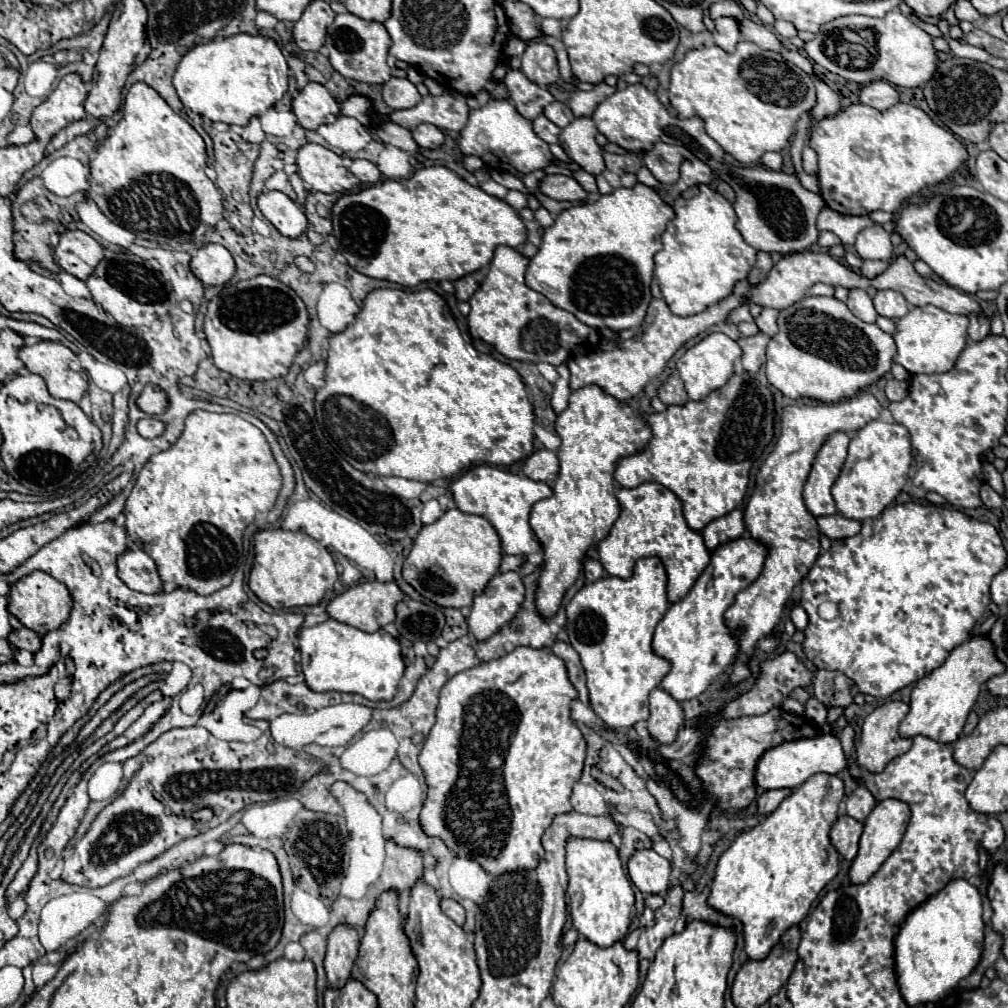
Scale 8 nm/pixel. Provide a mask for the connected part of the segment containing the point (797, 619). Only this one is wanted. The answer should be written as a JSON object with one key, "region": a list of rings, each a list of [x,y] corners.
{"region":[[[799,604],[791,610],[791,620],[793,620],[793,624],[795,624],[797,630],[803,632],[807,628],[807,614],[805,614],[805,610],[801,610]]]}

